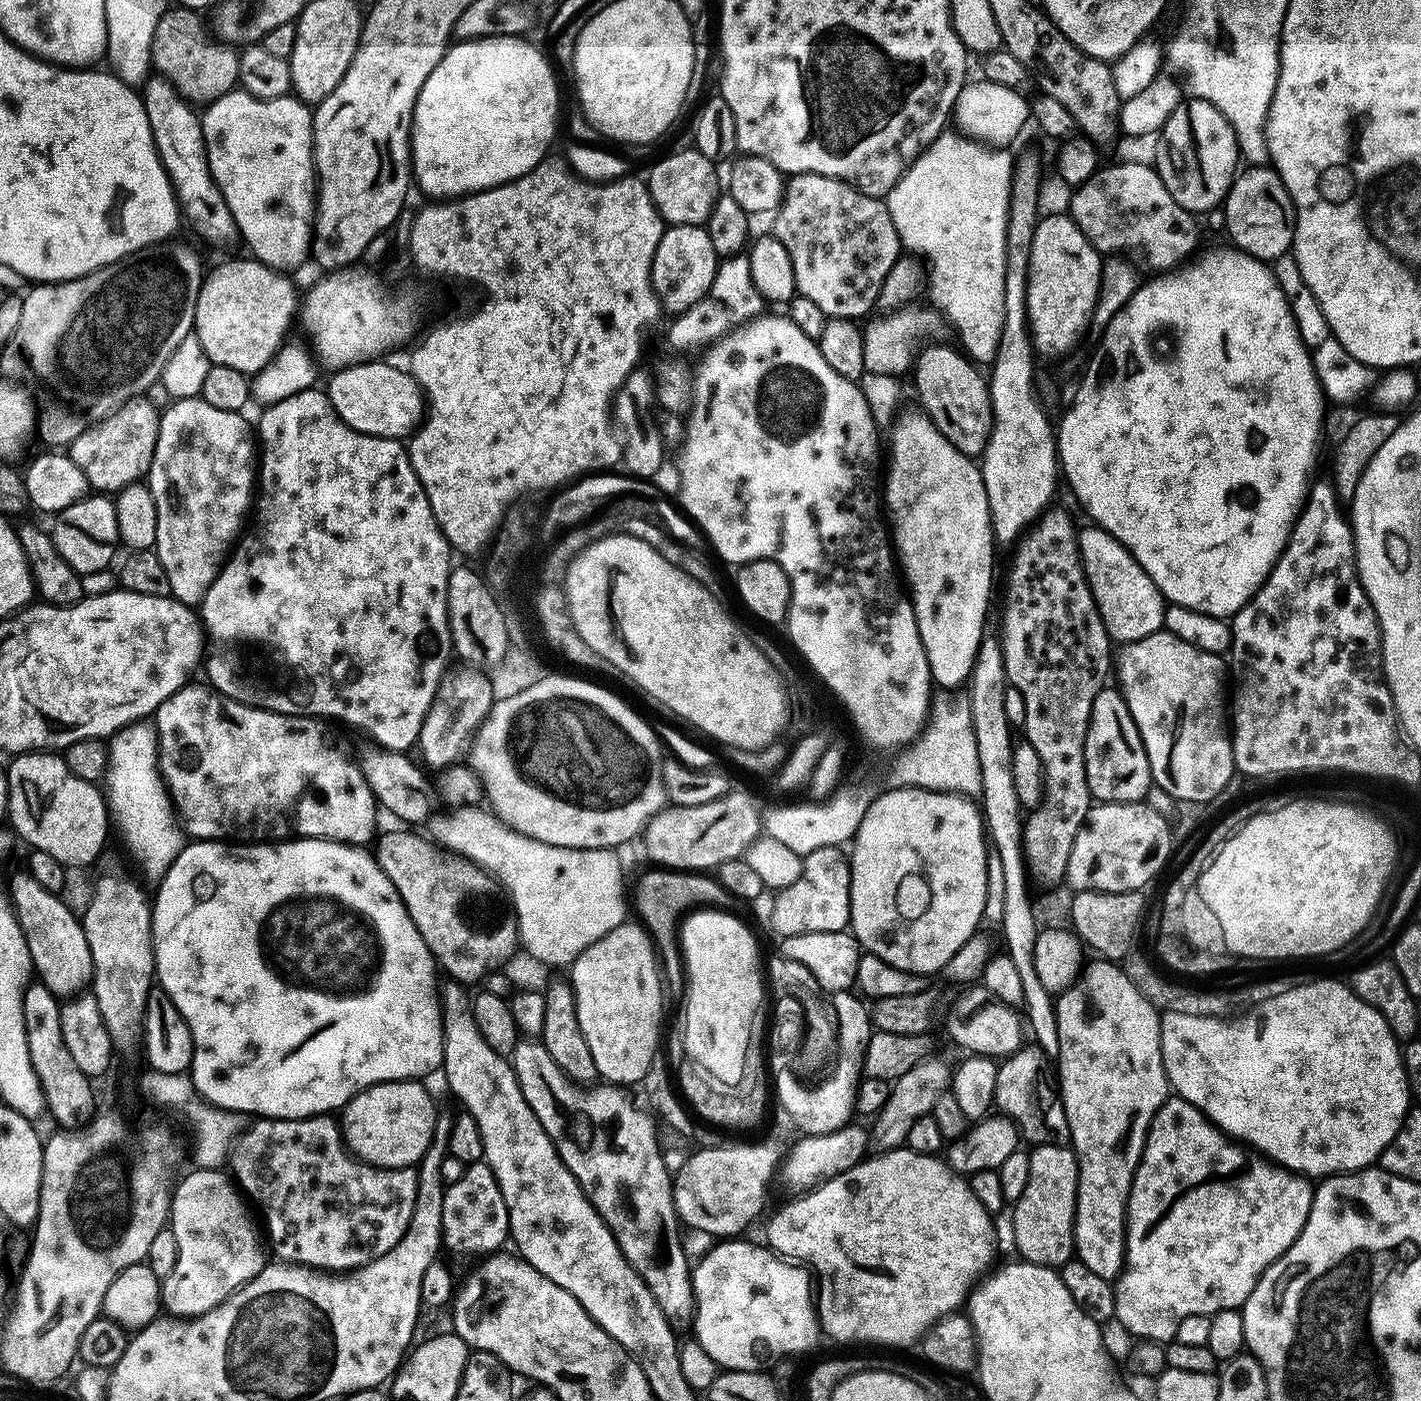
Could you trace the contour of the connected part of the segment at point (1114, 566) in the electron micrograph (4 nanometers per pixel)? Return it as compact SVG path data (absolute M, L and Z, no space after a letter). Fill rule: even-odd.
M1099 526L1091 527L1079 529L1080 557L1109 637L1113 641L1131 642L1161 631L1164 628L1166 601L1150 574L1142 570L1137 560L1107 530Z

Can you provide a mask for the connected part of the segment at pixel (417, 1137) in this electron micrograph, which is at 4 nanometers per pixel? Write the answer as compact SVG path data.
M415 1079L390 1080L383 1084L372 1084L357 1092L344 1105L338 1116L342 1139L347 1151L357 1160L372 1164L375 1168L411 1168L419 1165L432 1141L438 1110L432 1105L432 1096Z

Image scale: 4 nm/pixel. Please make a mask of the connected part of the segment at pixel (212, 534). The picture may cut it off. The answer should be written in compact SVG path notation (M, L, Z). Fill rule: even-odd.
M199 398L177 399L169 404L160 417L158 442L146 477L156 507L154 551L162 558L162 566L166 566L172 596L183 604L196 606L224 567L250 512L254 500L254 432L248 429L241 413L218 410Z

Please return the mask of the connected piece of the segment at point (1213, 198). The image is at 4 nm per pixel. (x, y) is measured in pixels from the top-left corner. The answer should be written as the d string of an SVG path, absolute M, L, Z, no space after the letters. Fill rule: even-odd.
M1184 98L1159 130L1158 138L1160 145L1156 148L1154 167L1159 172L1166 190L1170 190L1174 202L1178 202L1178 206L1193 214L1207 214L1212 208L1221 207L1237 175L1236 159L1242 152L1241 145L1236 143L1236 132L1227 118L1210 102Z

